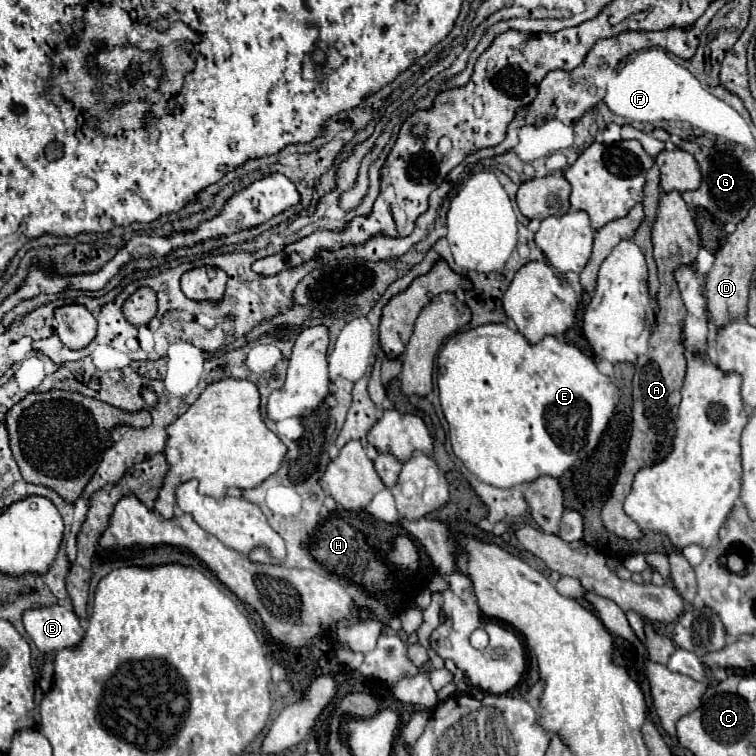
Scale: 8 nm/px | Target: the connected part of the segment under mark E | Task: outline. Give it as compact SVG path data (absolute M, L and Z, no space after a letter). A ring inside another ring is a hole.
M486 324L486 326L478 326L476 330L468 330L462 334L452 336L440 350L438 354L438 390L440 390L440 404L442 404L442 412L448 420L450 426L450 442L452 442L452 450L456 454L456 458L482 482L492 484L496 488L508 488L508 486L518 486L518 484L528 484L534 482L540 476L552 476L552 478L560 478L568 468L572 468L572 464L580 458L582 452L590 452L596 448L602 432L606 430L608 420L614 414L614 384L608 376L604 376L592 358L588 358L582 350L578 350L572 344L566 342L558 342L558 338L554 336L546 336L542 342L538 342L536 346L532 346L530 342L526 342L526 338L516 332L510 330L504 324Z

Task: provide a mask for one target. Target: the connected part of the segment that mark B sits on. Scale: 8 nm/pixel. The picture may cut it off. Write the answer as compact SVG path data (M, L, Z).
M62 604L24 612L24 628L42 654L76 648L84 638L80 620L70 608Z

